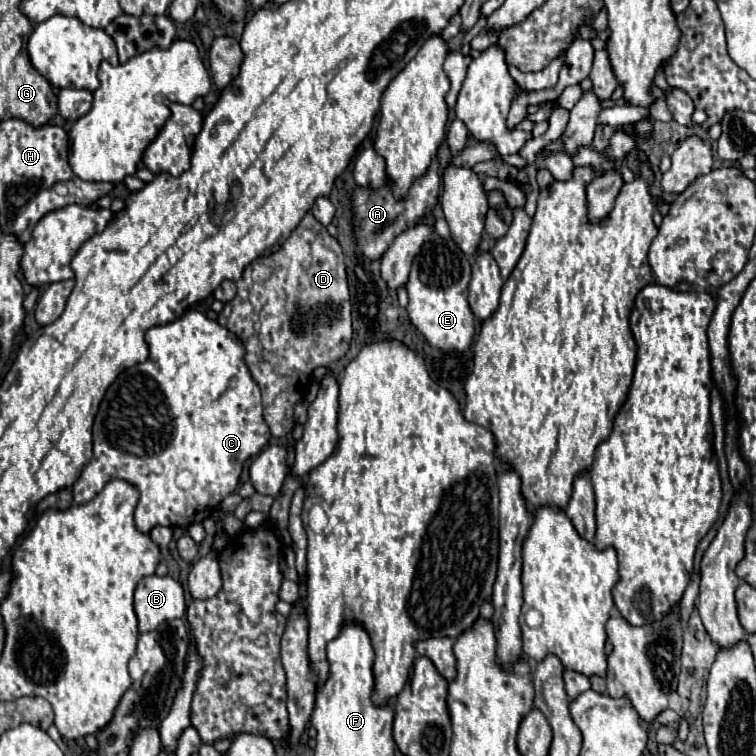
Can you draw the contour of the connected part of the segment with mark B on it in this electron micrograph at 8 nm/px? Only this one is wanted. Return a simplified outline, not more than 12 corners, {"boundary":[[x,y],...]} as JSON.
{"boundary":[[148,576],[134,592],[138,632],[182,618],[180,582]]}

